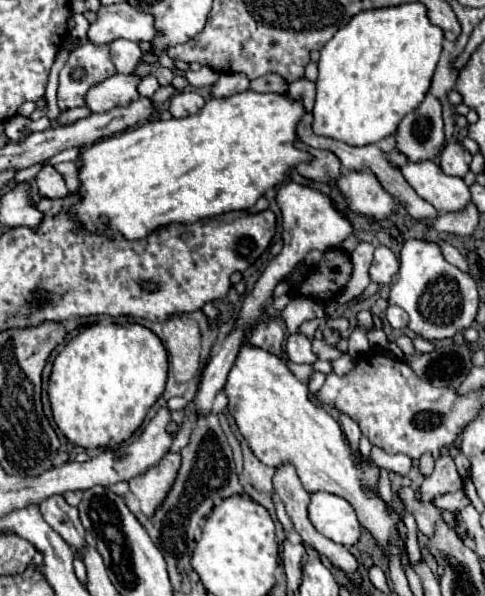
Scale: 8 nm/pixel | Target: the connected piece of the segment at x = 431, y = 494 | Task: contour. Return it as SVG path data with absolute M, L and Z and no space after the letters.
M444 450L442 456L436 460L436 468L432 476L428 476L422 482L420 488L422 502L432 502L434 498L440 498L450 490L460 490L460 488L462 488L462 478L458 474L458 468L454 460L448 456L448 452Z

